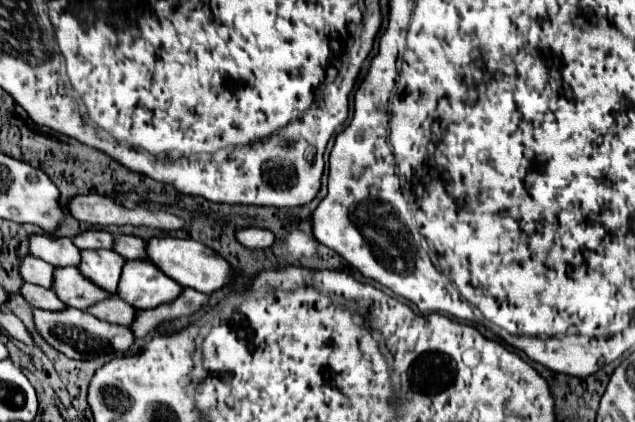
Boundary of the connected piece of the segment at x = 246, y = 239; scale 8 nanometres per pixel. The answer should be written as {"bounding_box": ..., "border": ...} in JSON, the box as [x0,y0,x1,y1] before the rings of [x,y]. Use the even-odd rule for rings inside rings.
{"bounding_box":[236,227,274,249],"border":[[[246,227],[246,229],[238,229],[236,231],[236,239],[250,249],[264,249],[270,247],[274,243],[274,235],[268,229],[260,229],[260,227]]]}

